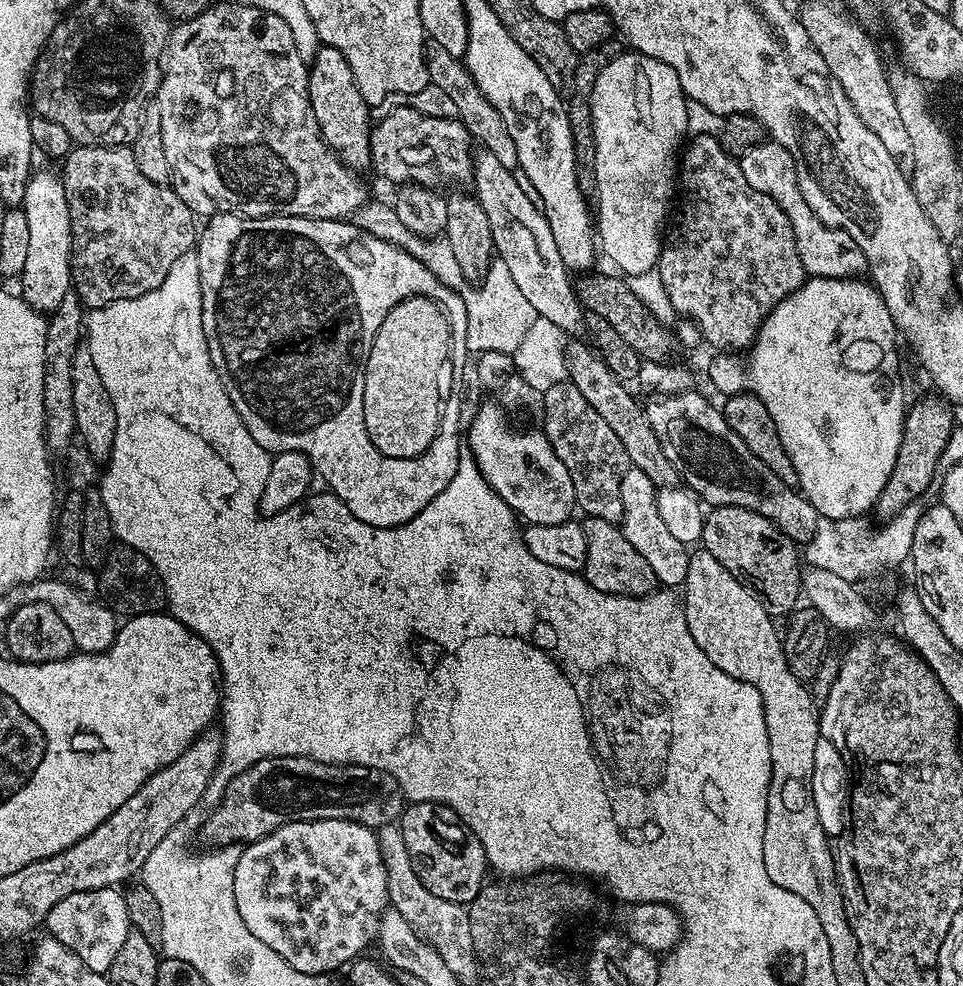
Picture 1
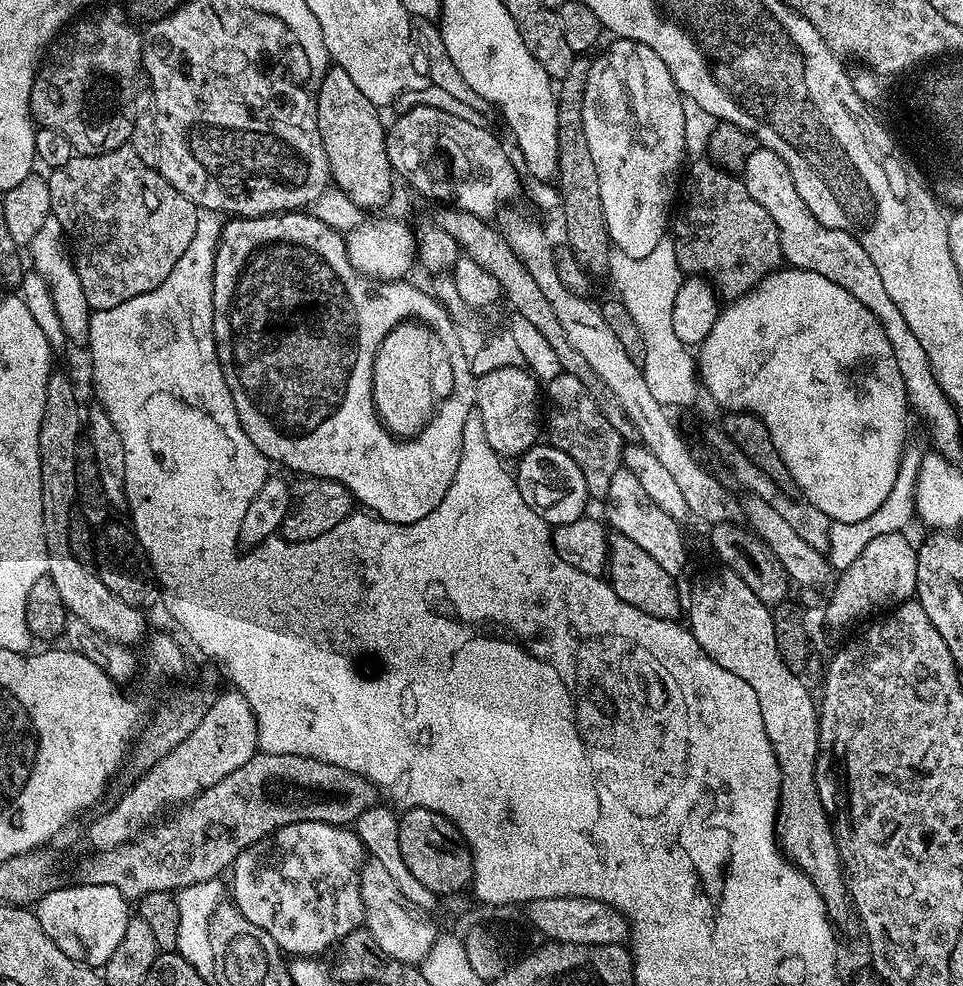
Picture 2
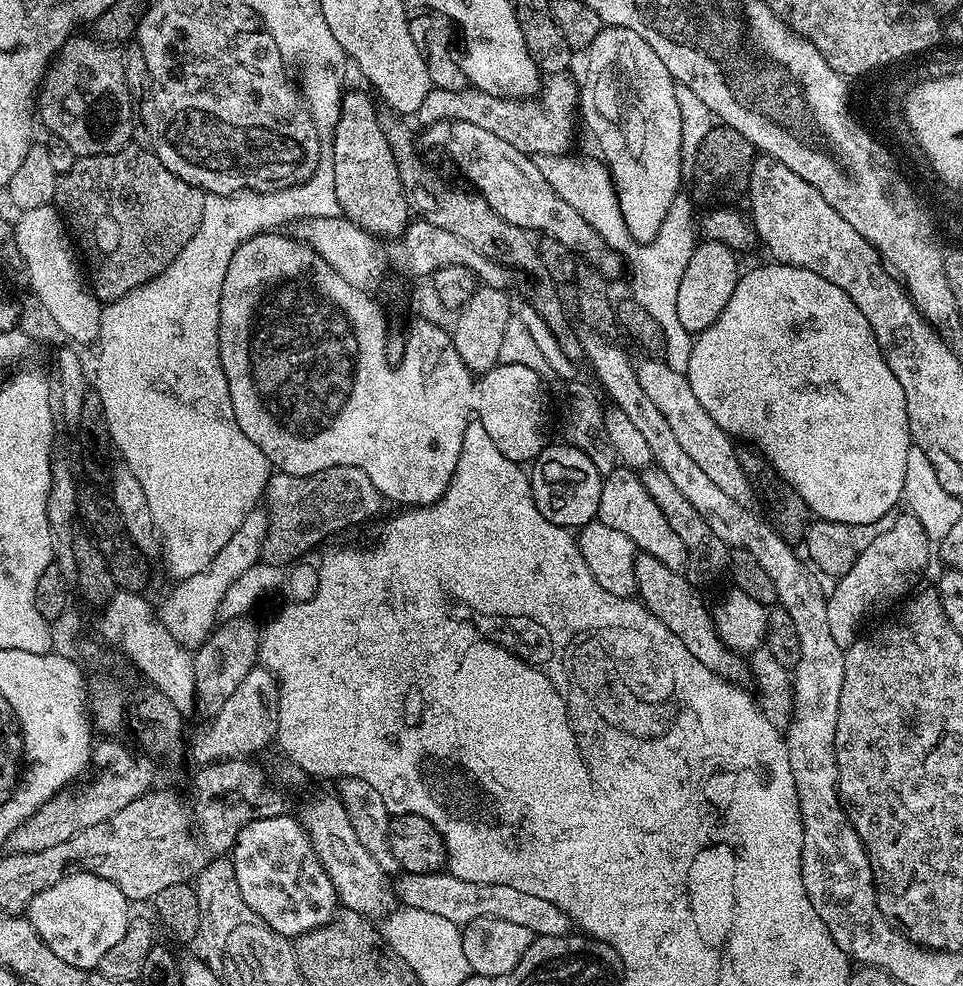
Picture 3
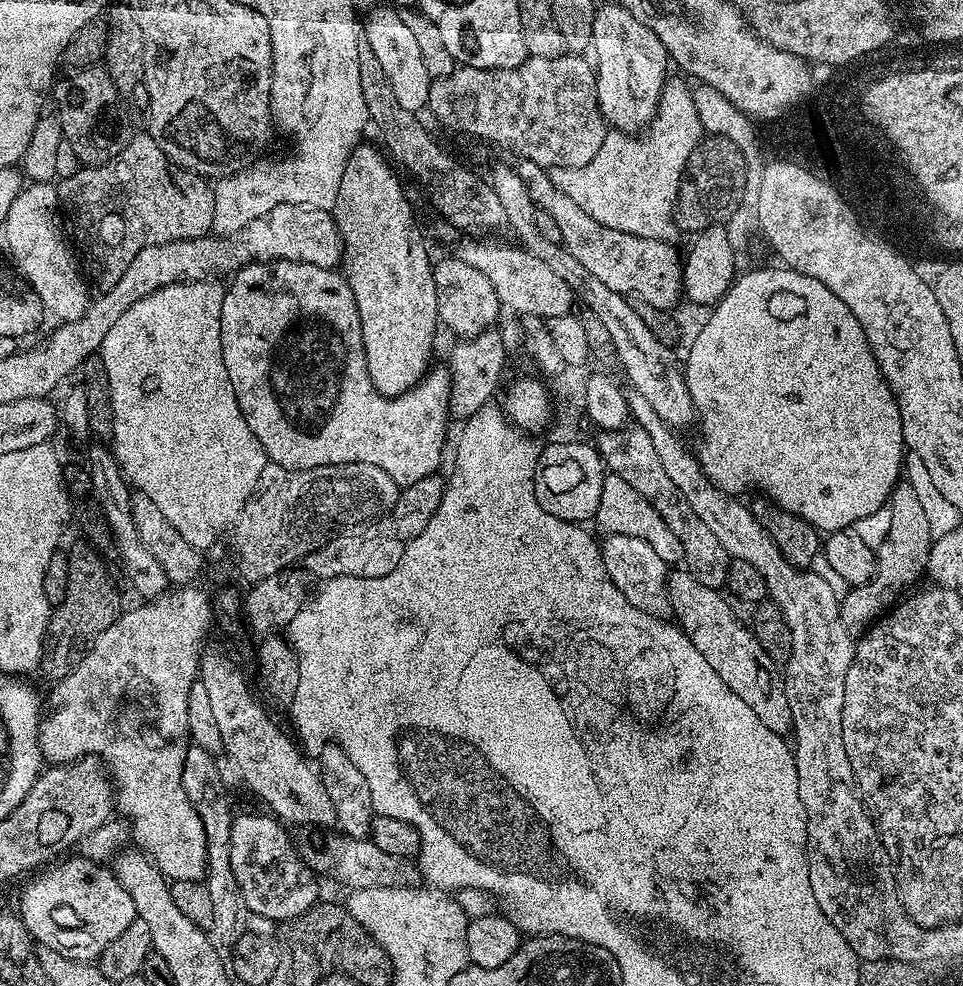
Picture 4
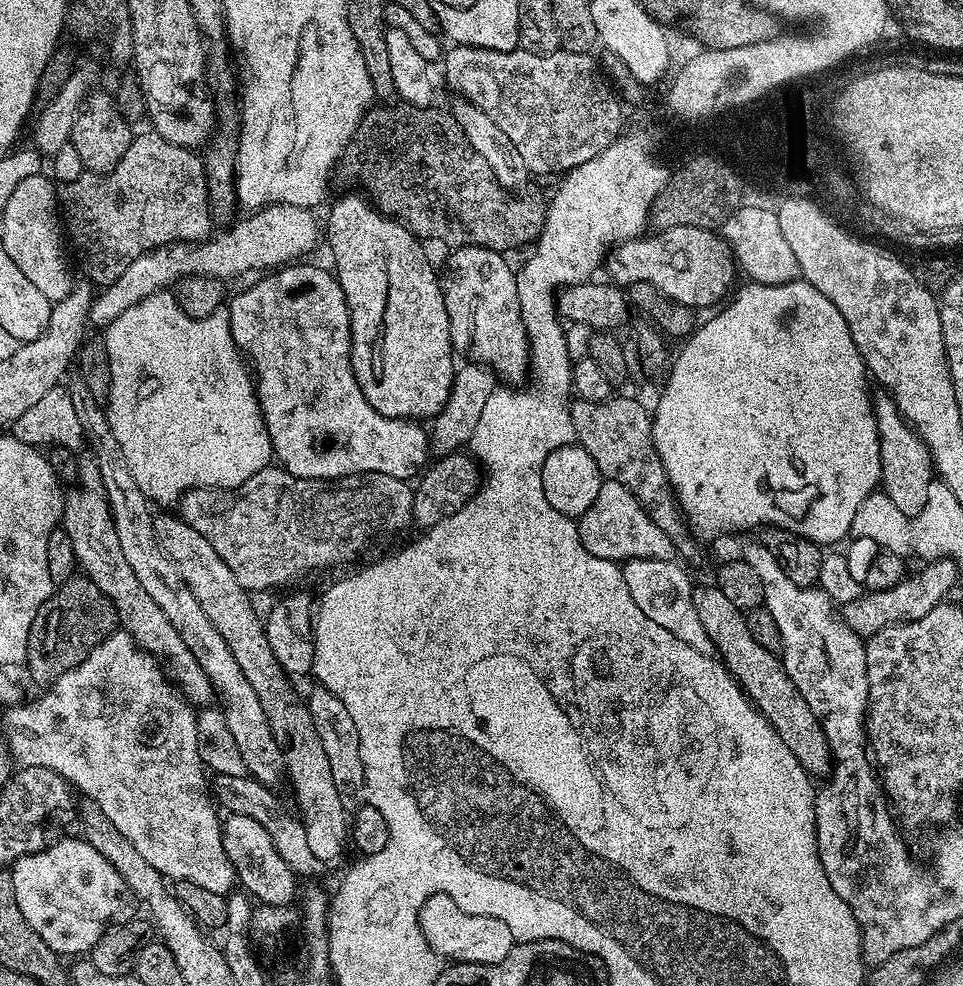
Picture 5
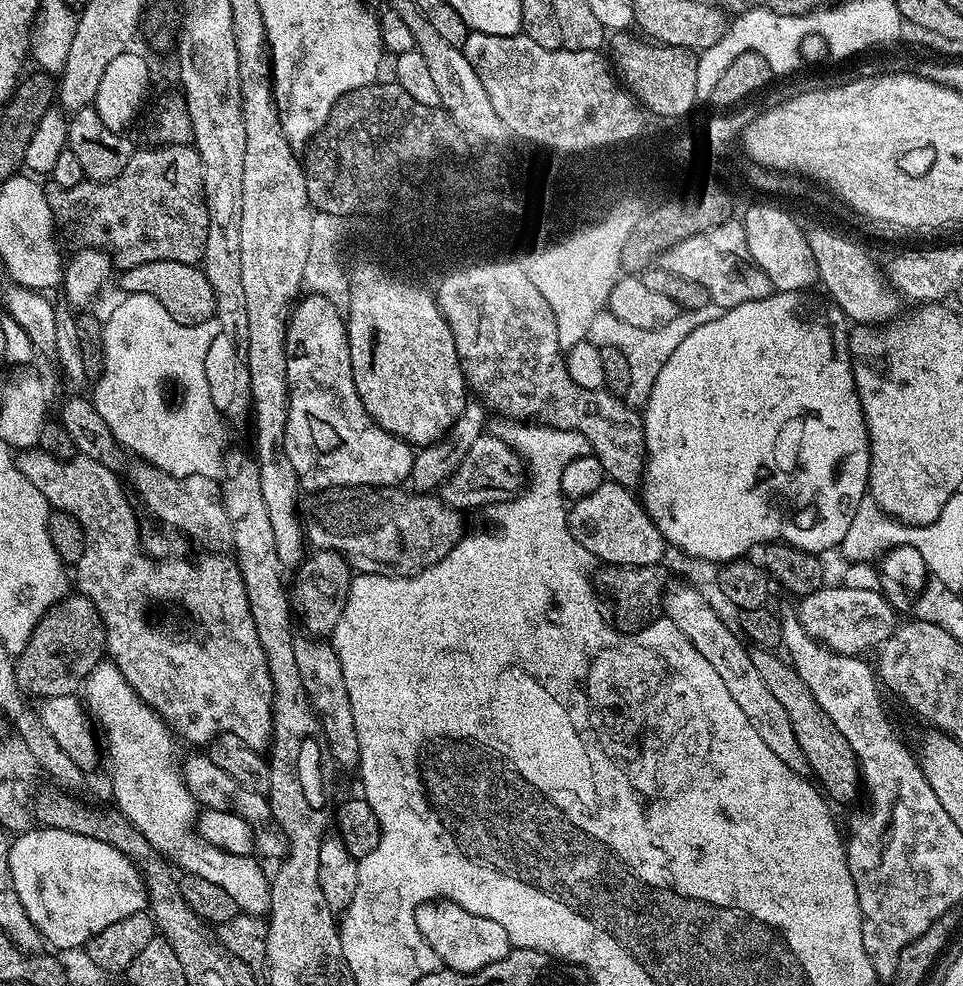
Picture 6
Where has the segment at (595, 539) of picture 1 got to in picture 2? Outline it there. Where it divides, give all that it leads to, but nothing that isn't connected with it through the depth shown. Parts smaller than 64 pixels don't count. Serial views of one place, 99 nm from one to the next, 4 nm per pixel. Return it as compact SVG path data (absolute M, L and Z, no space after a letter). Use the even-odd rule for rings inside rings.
M612 532L608 538L608 567L606 569L606 579L612 585L614 594L622 598L622 602L630 602L638 610L650 614L654 618L663 620L676 620L679 612L682 612L682 598L680 602L680 592L676 589L677 581L642 546L630 542L621 532Z

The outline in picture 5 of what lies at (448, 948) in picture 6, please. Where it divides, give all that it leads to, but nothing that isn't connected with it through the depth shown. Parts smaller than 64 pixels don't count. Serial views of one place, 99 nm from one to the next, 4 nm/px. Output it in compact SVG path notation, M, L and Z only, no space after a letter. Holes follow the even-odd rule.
M436 896L429 900L423 912L424 932L434 949L440 949L445 961L462 964L493 964L502 962L506 954L510 954L514 943L510 934L510 926L493 916L482 914L466 914L461 908L454 908L451 900L444 896Z

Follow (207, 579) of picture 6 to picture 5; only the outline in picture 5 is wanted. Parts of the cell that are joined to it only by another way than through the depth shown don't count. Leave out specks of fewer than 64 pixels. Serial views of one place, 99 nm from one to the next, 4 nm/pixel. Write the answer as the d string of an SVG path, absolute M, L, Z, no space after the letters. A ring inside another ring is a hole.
M99 487L76 488L65 495L62 526L66 534L70 534L70 542L74 542L74 554L79 571L88 576L90 582L101 590L113 604L116 619L123 631L132 635L139 648L152 653L153 656L166 662L167 671L185 700L196 706L204 706L214 696L214 689L202 666L190 654L186 642L180 637L178 630L171 624L166 614L155 604L154 600L142 590L142 585L134 576L134 571L126 562L125 555L118 544L112 521L111 508L107 498ZM124 623L124 624L123 624ZM168 660L168 664L167 664ZM172 671L172 672L171 672Z

